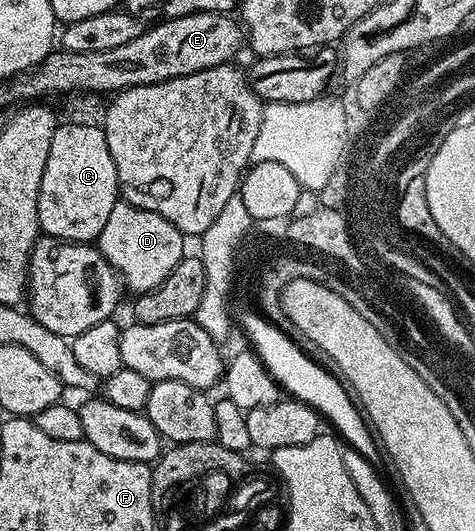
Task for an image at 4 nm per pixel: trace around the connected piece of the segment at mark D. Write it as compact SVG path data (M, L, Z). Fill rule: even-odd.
M119 201L108 216L104 229L100 229L96 246L100 254L110 262L112 269L127 292L141 293L156 289L172 269L184 257L182 251L187 240L180 229L172 225L172 221L164 221L160 213L152 213L148 209L140 209L125 201Z

